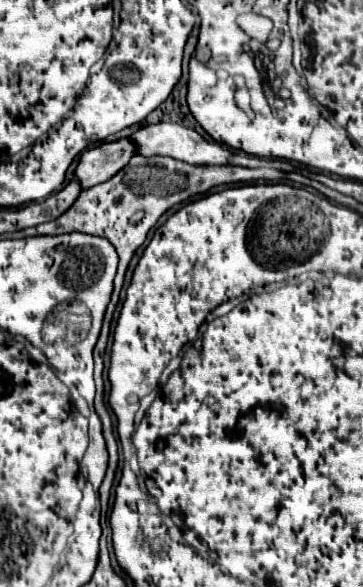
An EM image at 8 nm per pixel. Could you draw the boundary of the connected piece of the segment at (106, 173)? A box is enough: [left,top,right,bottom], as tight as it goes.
[75,138,135,190]

